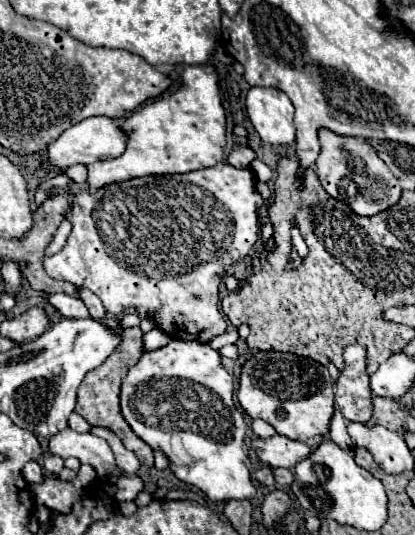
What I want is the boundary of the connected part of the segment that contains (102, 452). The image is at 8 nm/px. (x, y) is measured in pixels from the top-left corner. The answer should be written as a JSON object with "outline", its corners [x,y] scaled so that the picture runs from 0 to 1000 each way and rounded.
{"outline":[[[169,798],[120,817],[120,847],[159,858],[183,854],[193,865],[212,865],[231,877],[241,895],[255,892],[284,892],[289,880],[275,865],[270,839],[260,828],[241,817],[227,817],[222,809],[183,809]]]}

